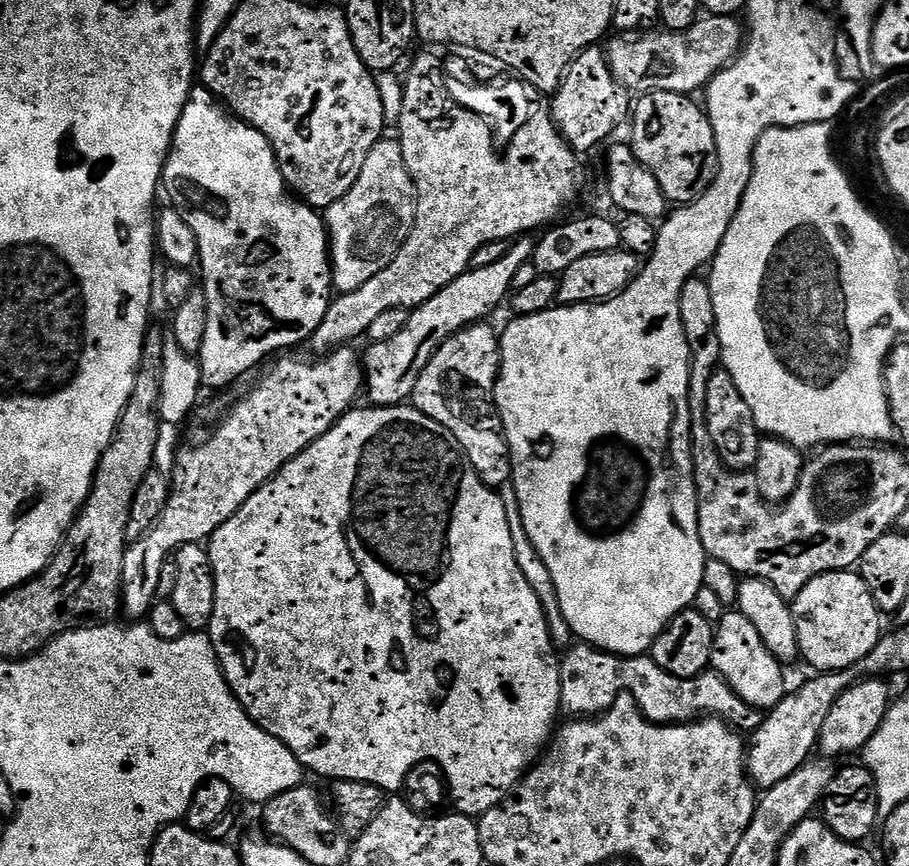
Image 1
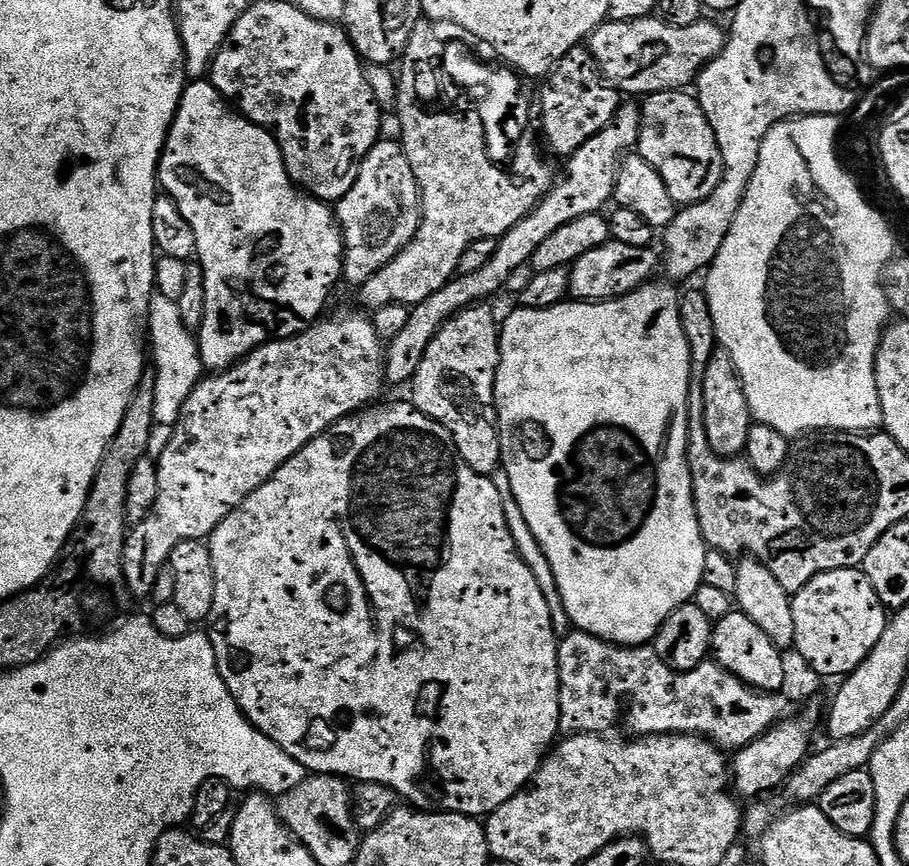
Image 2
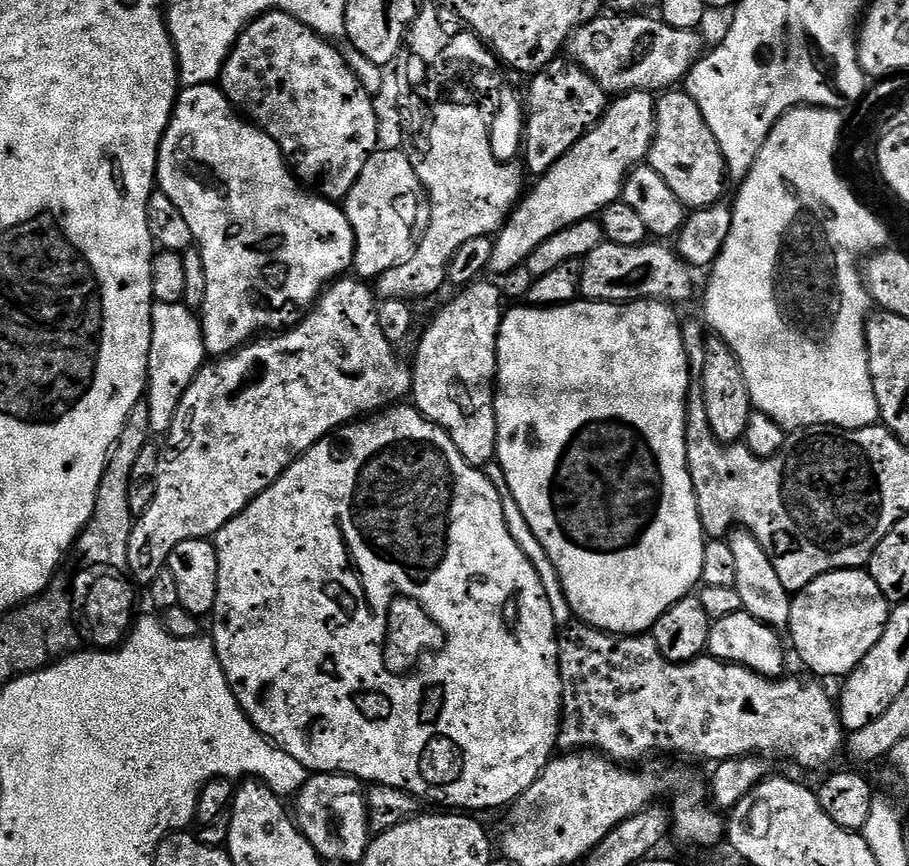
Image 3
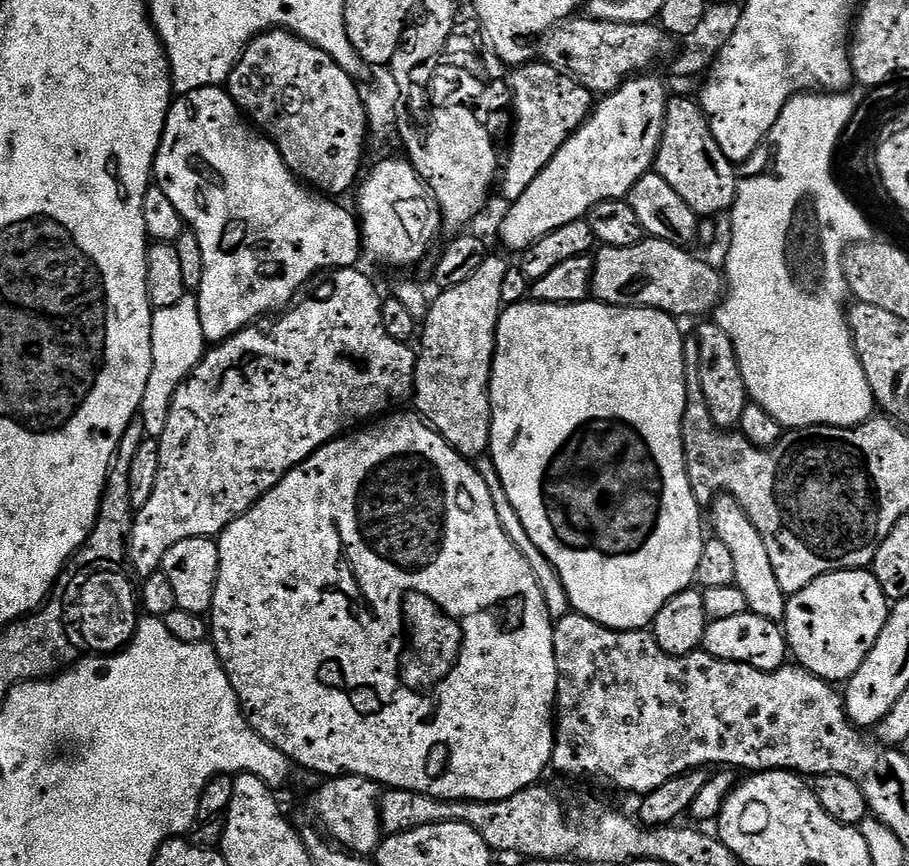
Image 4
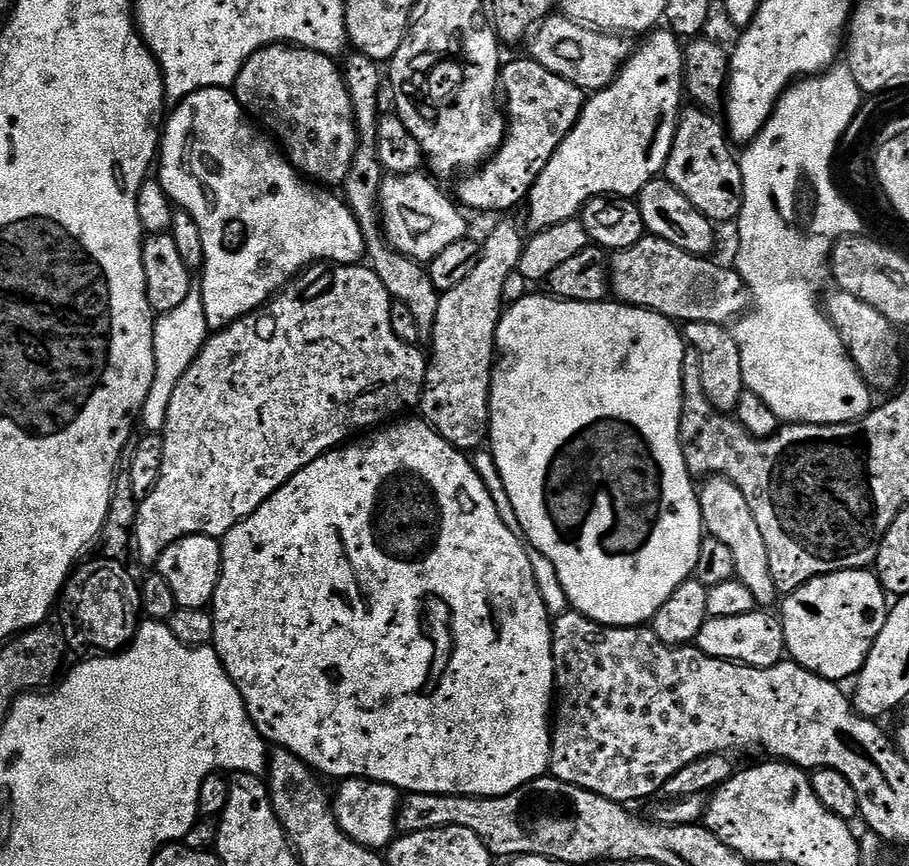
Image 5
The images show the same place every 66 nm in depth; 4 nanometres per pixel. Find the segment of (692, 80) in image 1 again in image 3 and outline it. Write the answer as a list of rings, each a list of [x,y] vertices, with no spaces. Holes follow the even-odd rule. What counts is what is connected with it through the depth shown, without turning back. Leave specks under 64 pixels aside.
[[[601,14],[572,32],[566,45],[567,59],[586,70],[609,94],[663,93],[677,87],[706,51],[696,30],[674,30],[665,22],[641,14]]]

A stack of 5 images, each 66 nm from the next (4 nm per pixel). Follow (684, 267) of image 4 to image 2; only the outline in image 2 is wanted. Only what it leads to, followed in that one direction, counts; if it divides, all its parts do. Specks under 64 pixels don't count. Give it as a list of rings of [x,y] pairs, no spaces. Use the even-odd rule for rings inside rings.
[[[609,238],[598,250],[590,250],[590,254],[582,254],[582,258],[575,260],[568,268],[570,274],[569,297],[573,301],[582,304],[602,304],[605,300],[616,300],[619,296],[630,294],[638,290],[643,284],[649,283],[656,272],[656,267],[661,267],[662,260],[655,256],[652,248],[639,248],[638,246],[626,246],[623,242],[618,242]]]

